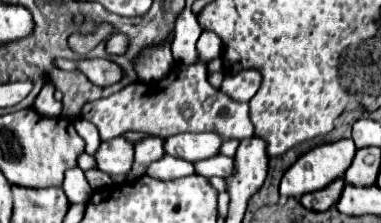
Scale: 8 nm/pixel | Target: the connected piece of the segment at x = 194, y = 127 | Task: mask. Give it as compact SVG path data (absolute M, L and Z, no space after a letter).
M202 32L202 36L198 38L196 44L196 52L198 52L198 64L190 64L184 66L180 64L180 72L178 68L174 68L166 78L158 80L158 82L134 82L124 86L120 92L116 92L111 96L116 96L116 100L94 100L88 102L82 108L82 118L92 122L102 140L110 140L120 136L126 130L140 130L140 132L150 132L152 136L172 136L172 134L180 134L180 132L222 132L222 136L226 136L226 140L242 140L254 134L254 126L250 124L248 118L248 104L238 104L234 100L230 100L226 94L222 94L220 90L212 88L208 82L208 74L206 74L206 60L214 60L220 56L220 40L218 36L214 36L214 32Z

